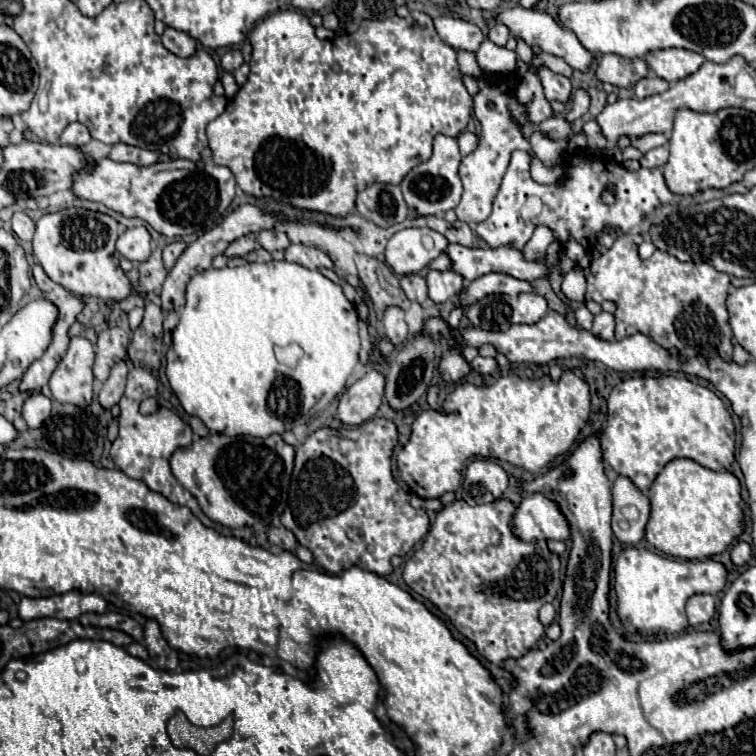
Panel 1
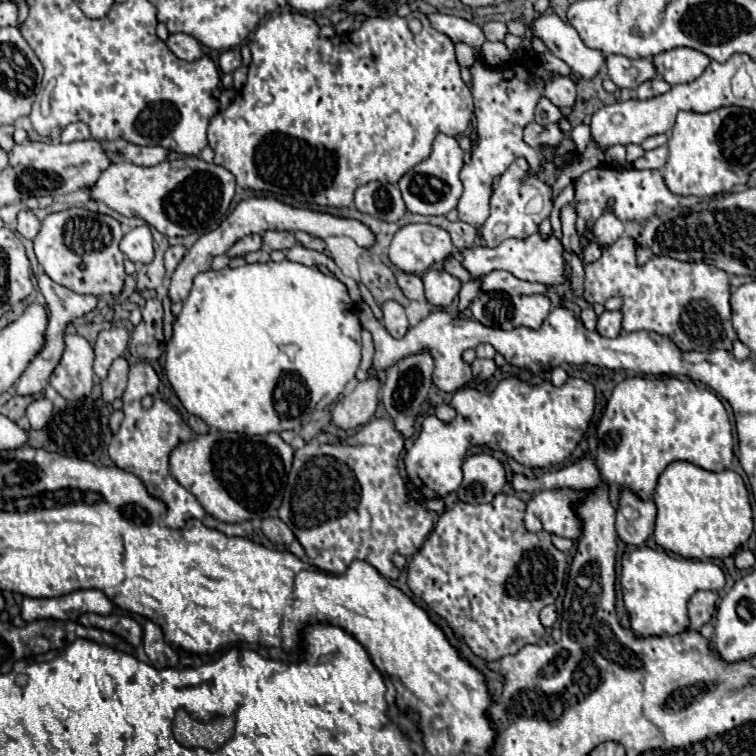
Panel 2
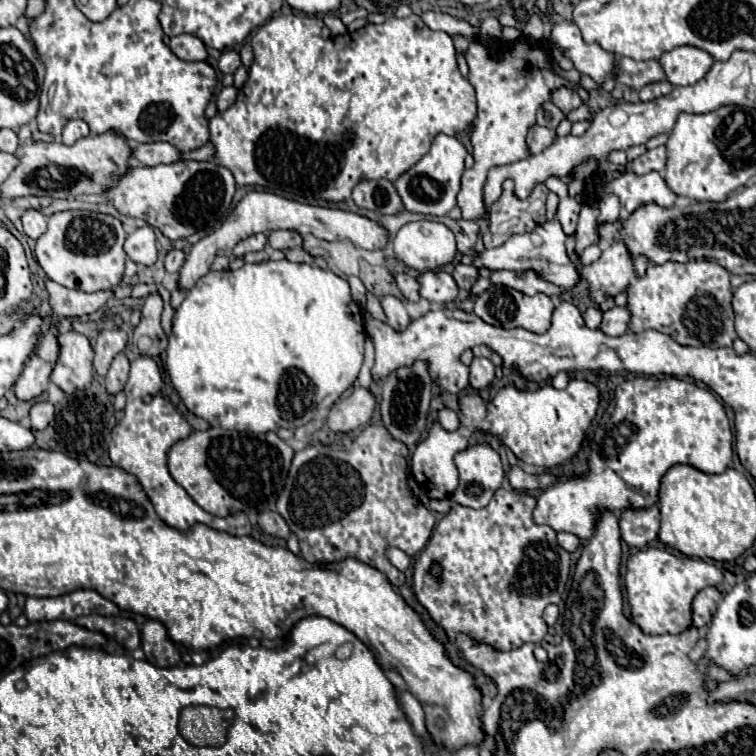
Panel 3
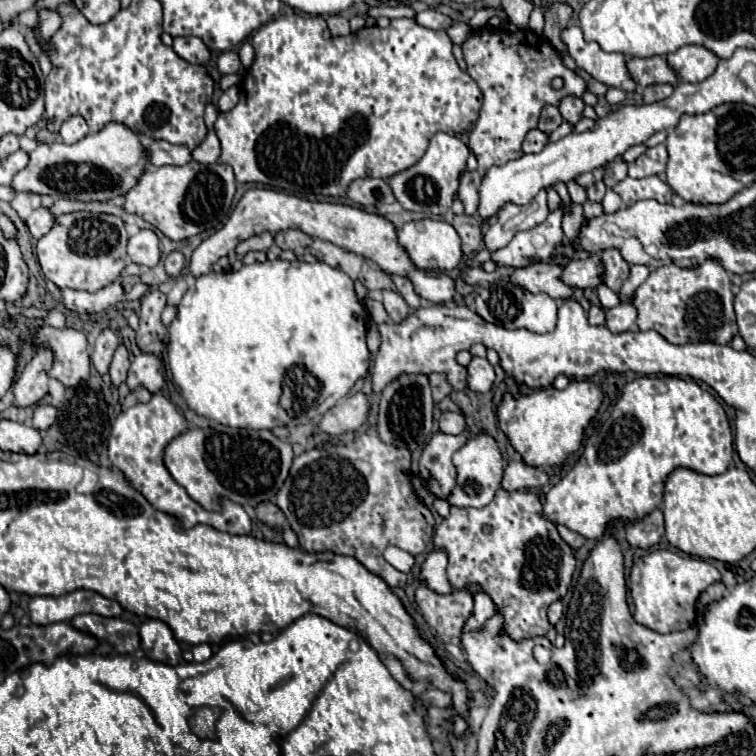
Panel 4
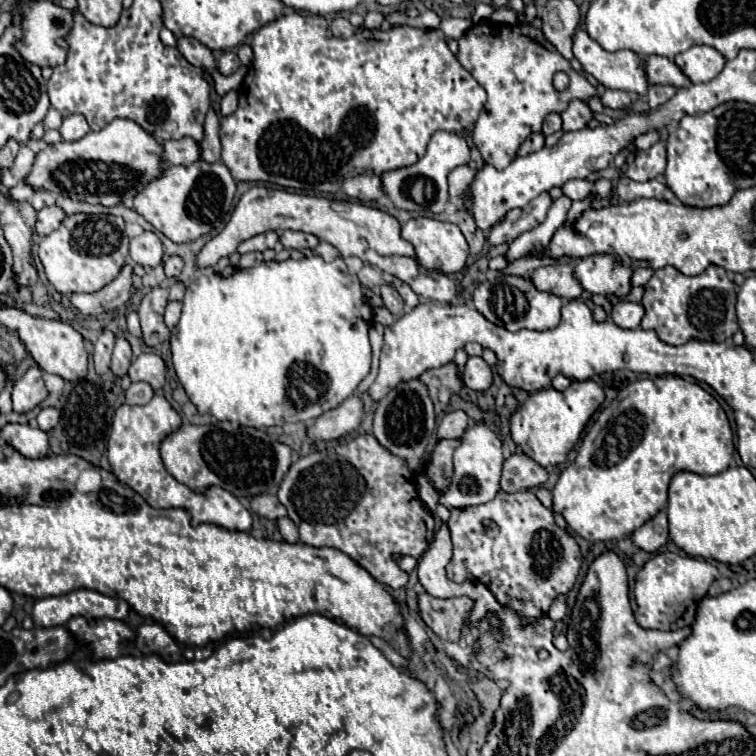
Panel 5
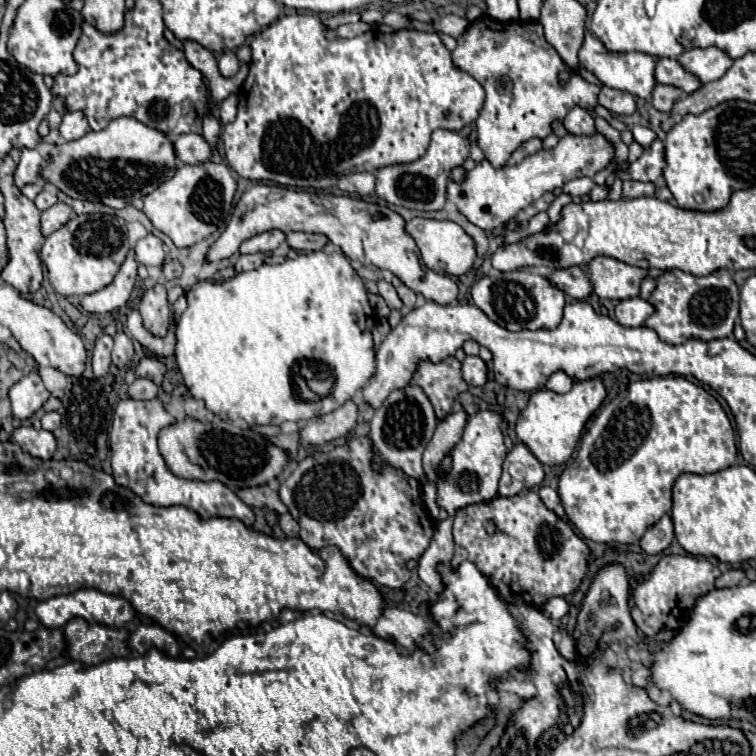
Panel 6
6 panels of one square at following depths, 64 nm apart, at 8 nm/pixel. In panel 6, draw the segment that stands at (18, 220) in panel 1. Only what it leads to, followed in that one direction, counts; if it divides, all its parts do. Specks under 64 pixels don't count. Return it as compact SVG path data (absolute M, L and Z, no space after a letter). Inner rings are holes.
M64 202L54 204L52 208L42 212L42 234L50 236L54 230L62 228L64 224L68 224L68 220L72 216L74 216L74 210L68 204L64 204Z

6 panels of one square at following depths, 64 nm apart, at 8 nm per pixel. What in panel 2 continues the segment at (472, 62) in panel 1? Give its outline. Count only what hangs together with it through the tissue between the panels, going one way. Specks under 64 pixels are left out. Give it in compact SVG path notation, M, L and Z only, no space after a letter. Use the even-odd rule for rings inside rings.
M456 42L456 56L458 56L460 66L470 68L472 62L474 62L474 54L476 54L476 50L472 46L468 46L464 42Z

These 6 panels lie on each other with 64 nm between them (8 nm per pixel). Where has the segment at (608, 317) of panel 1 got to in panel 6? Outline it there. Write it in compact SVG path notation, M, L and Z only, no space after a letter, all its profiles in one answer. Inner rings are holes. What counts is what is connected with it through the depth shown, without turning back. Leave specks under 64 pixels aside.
M630 298L630 300L622 300L616 304L616 320L622 326L642 326L644 320L648 320L648 316L652 316L654 308L652 304L648 304L648 300L642 298Z

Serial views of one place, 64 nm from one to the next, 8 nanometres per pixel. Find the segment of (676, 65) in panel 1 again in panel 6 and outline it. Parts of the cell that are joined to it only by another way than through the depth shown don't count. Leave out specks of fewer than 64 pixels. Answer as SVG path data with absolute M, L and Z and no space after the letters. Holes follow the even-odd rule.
M692 48L684 52L678 60L688 72L696 74L704 84L718 80L734 64L734 60L720 48Z

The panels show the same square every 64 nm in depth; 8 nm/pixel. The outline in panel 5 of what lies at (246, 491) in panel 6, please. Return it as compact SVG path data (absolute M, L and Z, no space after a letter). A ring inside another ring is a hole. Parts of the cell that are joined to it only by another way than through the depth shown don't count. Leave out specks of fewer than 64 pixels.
M266 494L264 496L252 496L250 498L250 508L252 512L264 516L264 518L272 518L272 520L278 520L282 516L287 516L287 511L274 494Z

